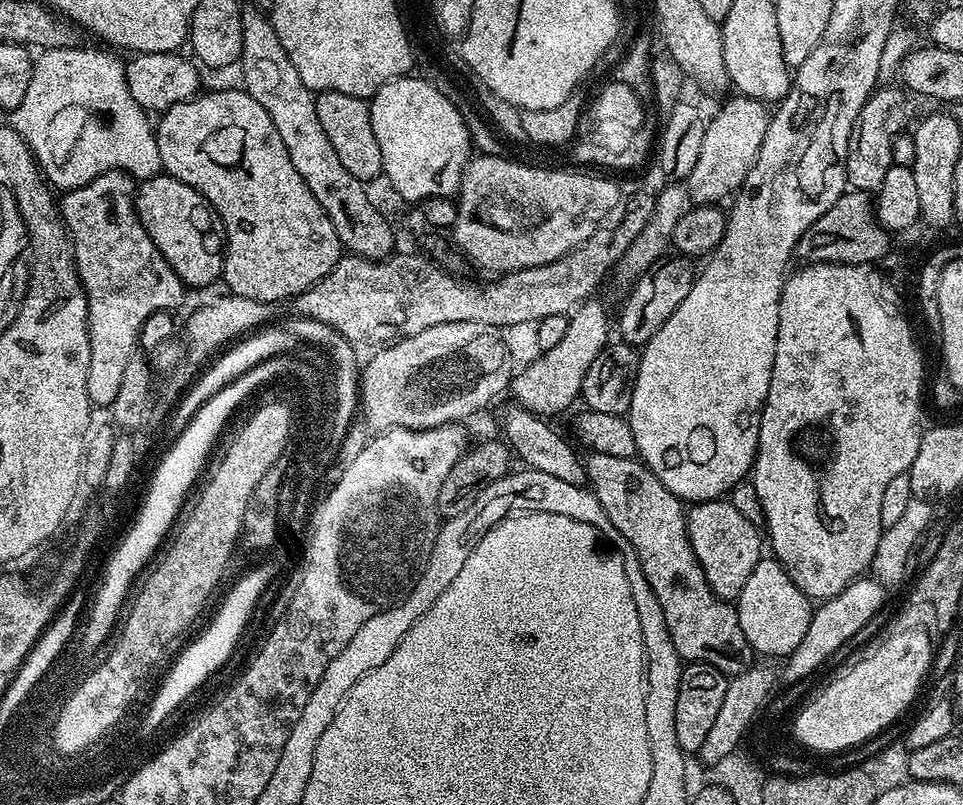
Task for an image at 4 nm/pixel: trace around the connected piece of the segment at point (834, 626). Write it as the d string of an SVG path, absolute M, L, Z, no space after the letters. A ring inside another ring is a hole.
M861 578L853 580L834 598L821 600L812 609L810 626L806 626L806 634L802 642L783 661L784 669L778 672L779 679L785 685L798 683L814 677L816 671L835 654L839 648L847 649L851 638L858 630L862 629L872 618L879 614L879 610L886 604L886 589L879 580L875 578ZM785 680L785 682L784 682Z

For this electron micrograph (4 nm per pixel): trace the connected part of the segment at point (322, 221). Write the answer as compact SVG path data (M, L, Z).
M239 87L236 88L224 88L221 92L206 93L207 91L205 91L203 94L193 96L191 100L178 102L167 108L154 124L156 141L158 142L158 158L161 169L167 175L178 178L194 190L198 190L220 215L220 221L224 223L226 241L224 245L224 271L222 273L222 284L225 286L223 287L229 293L241 295L242 298L254 298L258 302L276 304L281 302L280 300L287 301L289 298L297 296L298 293L305 292L310 285L316 284L326 274L330 274L332 267L340 261L342 245L334 230L334 222L330 222L326 210L322 210L322 206L318 206L318 198L314 198L314 194L310 194L310 186L306 186L302 174L298 174L298 170L294 170L294 162L290 162L290 154L282 142L282 137L278 135L278 130L274 130L274 122L270 122L270 114L266 114L264 107L250 93Z

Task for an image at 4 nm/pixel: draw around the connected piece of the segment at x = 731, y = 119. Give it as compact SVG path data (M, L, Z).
M736 94L733 97L717 110L713 120L711 117L707 121L704 129L702 151L698 153L698 162L694 162L694 170L690 170L686 181L693 205L719 205L719 200L727 201L733 193L743 188L744 179L756 164L760 147L768 133L769 105L749 96Z

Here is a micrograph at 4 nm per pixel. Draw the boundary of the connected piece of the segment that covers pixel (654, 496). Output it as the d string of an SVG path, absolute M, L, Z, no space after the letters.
M592 452L589 457L584 460L587 487L606 510L606 518L614 522L614 530L634 546L634 554L642 562L642 574L646 574L646 582L650 582L650 590L654 590L654 598L666 614L666 630L670 630L681 660L709 664L729 678L743 672L753 659L752 647L742 634L735 607L716 596L706 582L690 546L685 505L639 459L614 458L614 454L601 452Z

